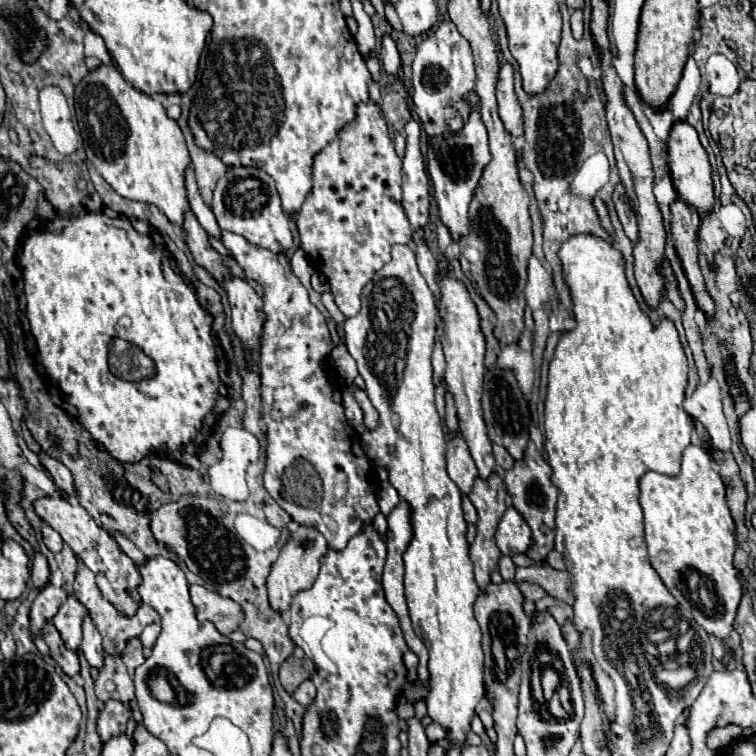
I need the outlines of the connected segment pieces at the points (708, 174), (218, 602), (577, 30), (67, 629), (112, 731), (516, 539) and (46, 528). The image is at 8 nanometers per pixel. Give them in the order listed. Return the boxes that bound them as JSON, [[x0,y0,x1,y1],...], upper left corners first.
[[668,121,714,213],[190,585,244,635],[570,9,584,40],[54,597,86,651],[98,699,132,741],[496,507,534,555],[42,525,62,553]]

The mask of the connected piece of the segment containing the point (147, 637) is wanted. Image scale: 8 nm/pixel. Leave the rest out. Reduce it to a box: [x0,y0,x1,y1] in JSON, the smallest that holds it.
[140,623,160,647]

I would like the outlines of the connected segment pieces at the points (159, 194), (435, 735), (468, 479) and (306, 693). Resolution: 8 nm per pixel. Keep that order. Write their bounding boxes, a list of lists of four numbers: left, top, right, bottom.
[[76,65,190,227],[426,723,446,743],[446,431,478,493],[292,679,316,707]]

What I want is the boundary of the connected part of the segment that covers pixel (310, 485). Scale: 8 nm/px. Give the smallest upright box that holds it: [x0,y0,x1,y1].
[222,231,380,551]

